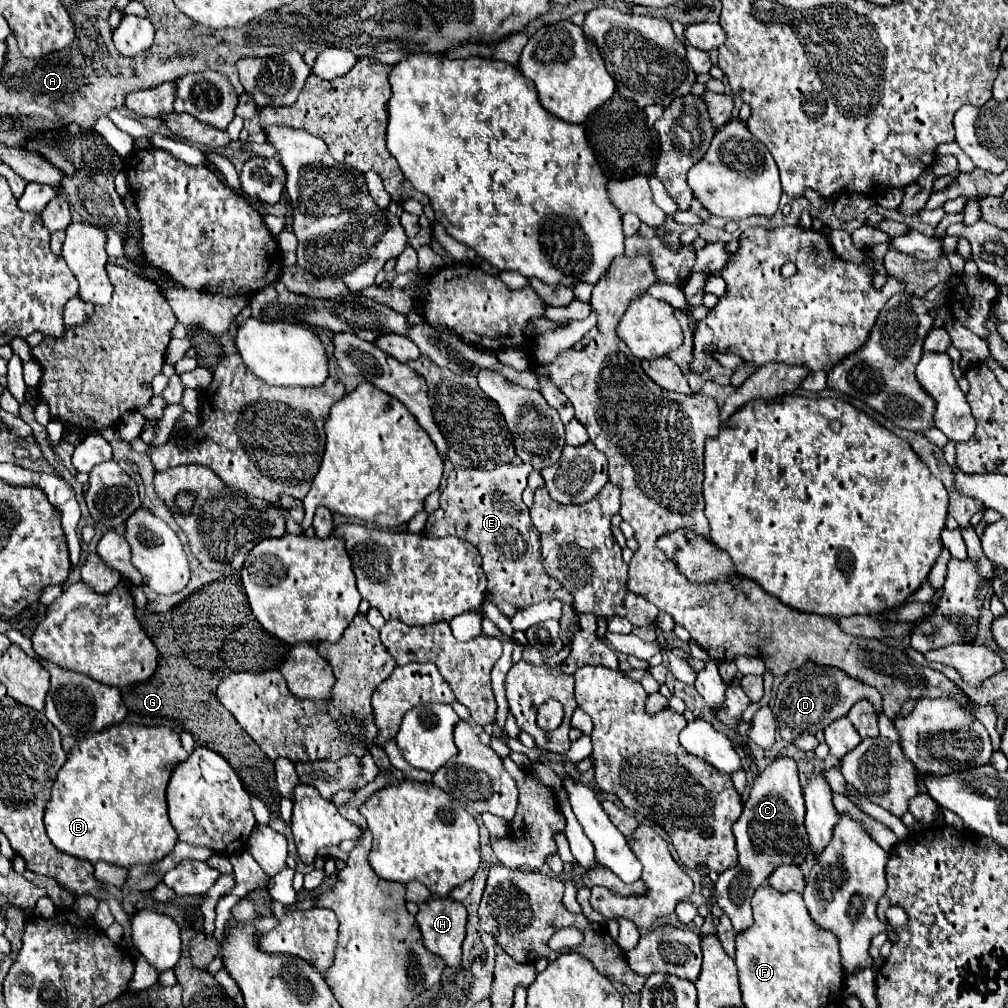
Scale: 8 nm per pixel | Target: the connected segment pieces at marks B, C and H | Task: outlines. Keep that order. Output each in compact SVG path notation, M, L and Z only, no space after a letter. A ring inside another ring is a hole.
M116 724L102 732L84 736L68 752L68 760L58 772L52 786L52 796L46 802L44 824L52 844L76 858L88 860L90 864L108 862L114 866L130 868L136 864L152 864L168 856L178 840L176 830L168 820L166 808L166 786L172 770L188 758L180 744L180 736L166 726L136 726Z
M778 758L770 764L750 788L750 798L744 804L742 816L734 824L738 868L728 868L718 876L716 902L732 920L734 932L742 932L752 924L752 892L782 864L802 864L808 846L804 828L804 796L798 784L798 770L792 758Z
M430 898L416 914L424 946L442 956L448 966L460 966L462 942L468 924L468 912L462 902L452 898Z

